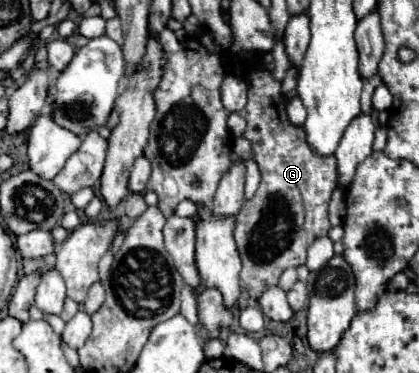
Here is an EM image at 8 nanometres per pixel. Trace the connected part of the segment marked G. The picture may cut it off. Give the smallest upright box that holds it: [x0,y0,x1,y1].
[234,67,336,299]

